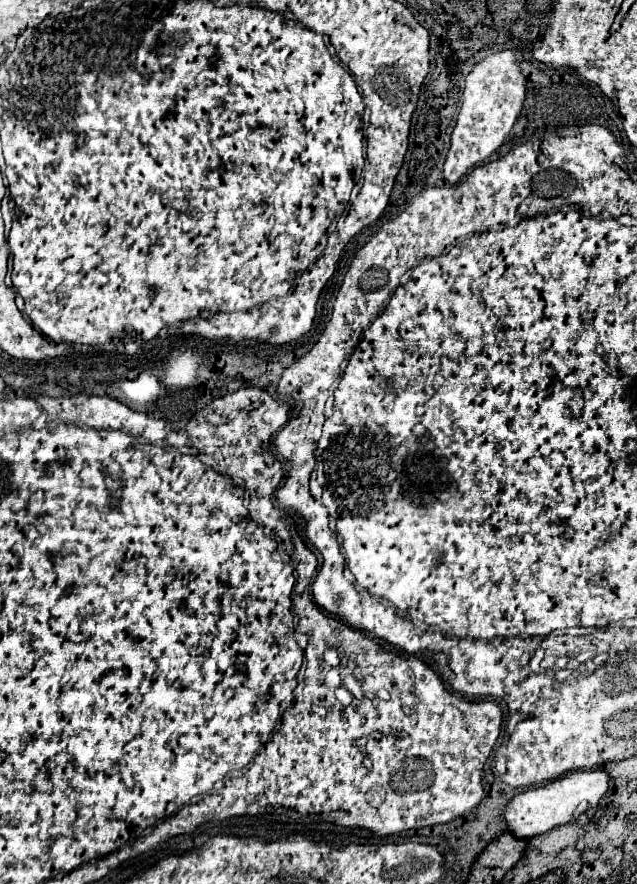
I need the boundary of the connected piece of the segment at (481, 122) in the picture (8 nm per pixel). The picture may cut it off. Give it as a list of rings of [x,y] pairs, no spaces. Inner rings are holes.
[[[516,49],[492,53],[466,75],[462,107],[450,135],[450,149],[442,171],[448,183],[458,183],[476,165],[496,153],[516,123],[526,95],[526,77],[520,73],[518,61],[514,59],[516,53]]]

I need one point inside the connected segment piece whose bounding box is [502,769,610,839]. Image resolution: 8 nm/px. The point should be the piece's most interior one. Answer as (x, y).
(539, 809)

